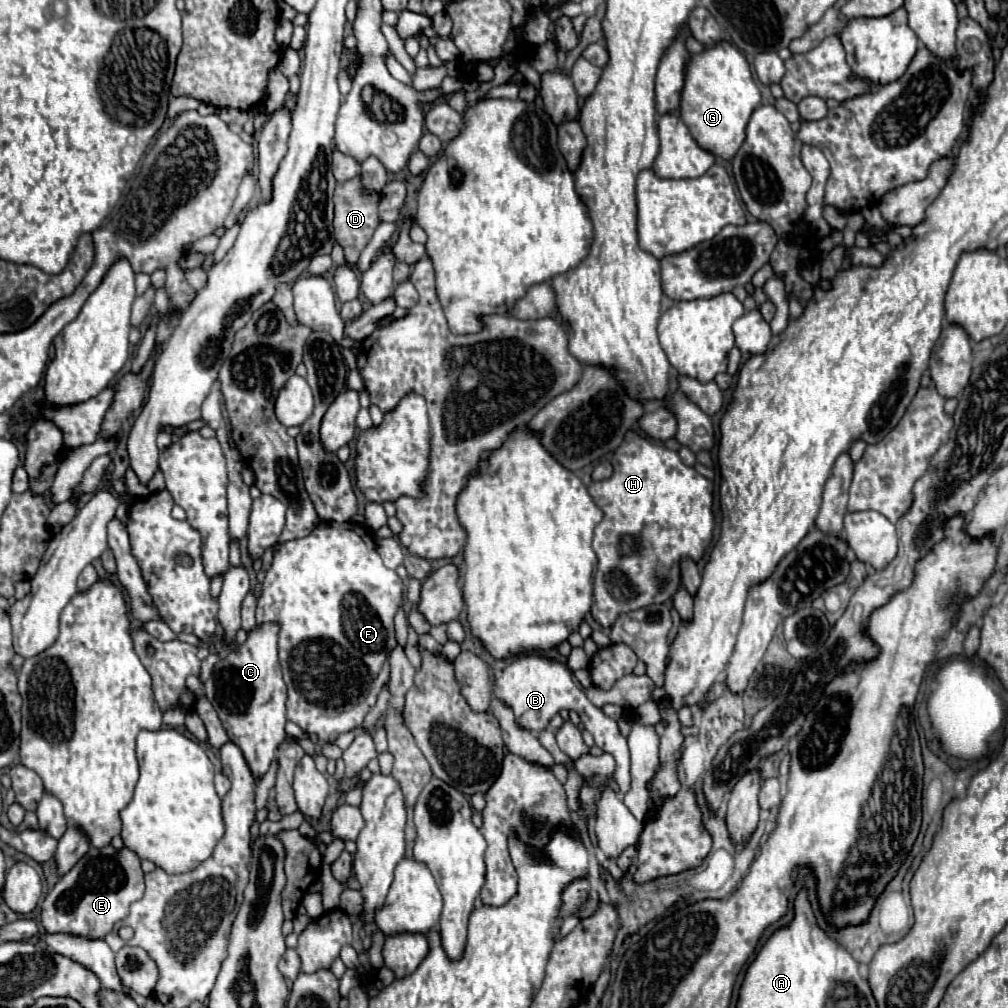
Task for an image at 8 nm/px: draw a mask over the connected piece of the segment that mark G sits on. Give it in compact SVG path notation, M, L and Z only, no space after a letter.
M730 41L718 43L718 47L704 49L702 55L692 55L686 67L686 85L682 89L682 101L680 101L680 115L686 127L690 129L694 141L714 157L732 161L738 149L742 147L746 139L746 125L752 115L752 111L760 107L760 91L752 79L752 71L748 67L746 57L740 53L738 47L734 47Z

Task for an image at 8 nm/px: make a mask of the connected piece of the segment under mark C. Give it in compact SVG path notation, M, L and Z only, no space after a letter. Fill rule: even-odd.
M266 623L266 625L256 627L248 635L248 641L244 645L238 645L234 651L230 651L224 659L220 659L216 663L212 677L204 683L206 699L218 711L218 717L222 719L230 741L244 753L244 759L246 759L252 775L258 781L268 771L270 763L276 757L278 745L286 737L286 733L284 733L284 723L286 723L286 685L284 685L280 663L278 663L276 641L278 641L278 623Z

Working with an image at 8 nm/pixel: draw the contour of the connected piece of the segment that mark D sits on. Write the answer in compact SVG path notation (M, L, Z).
M360 177L348 179L344 183L336 183L336 189L334 189L334 239L344 249L344 257L350 267L356 267L362 249L368 245L376 227L380 225L378 203L380 203L380 195L366 193L366 187L362 185Z

